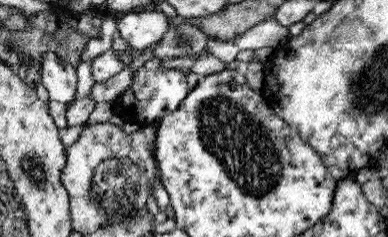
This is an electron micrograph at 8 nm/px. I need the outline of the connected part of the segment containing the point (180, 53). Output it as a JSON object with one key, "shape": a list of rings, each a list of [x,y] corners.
{"shape":[[[192,24],[169,27],[164,38],[152,47],[153,58],[166,60],[191,56],[196,61],[200,56],[206,54],[206,46],[210,38],[211,36],[204,33],[200,27]]]}

